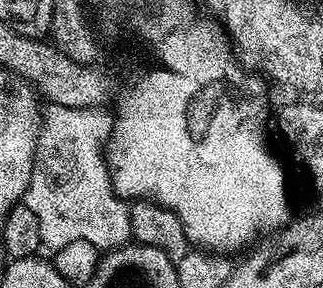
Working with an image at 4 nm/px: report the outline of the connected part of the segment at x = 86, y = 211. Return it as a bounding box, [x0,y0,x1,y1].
[25,105,132,251]

